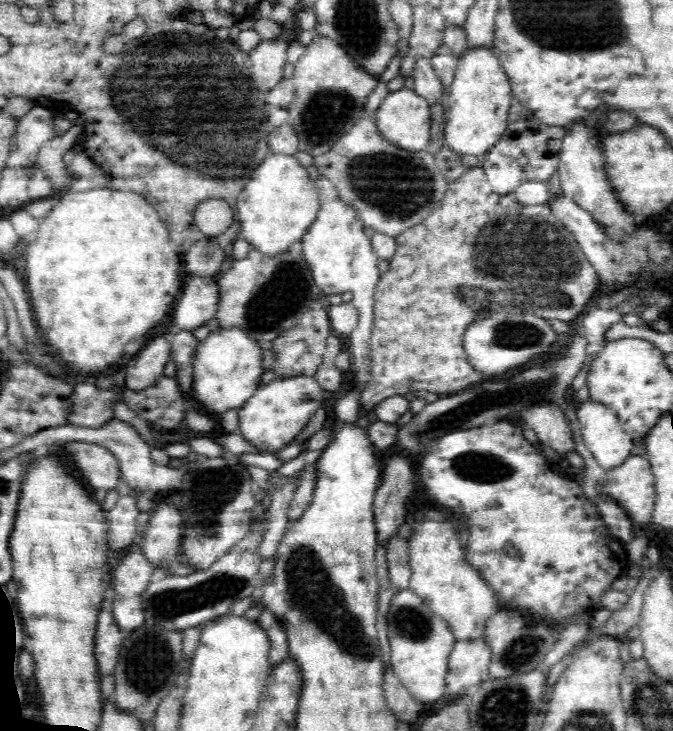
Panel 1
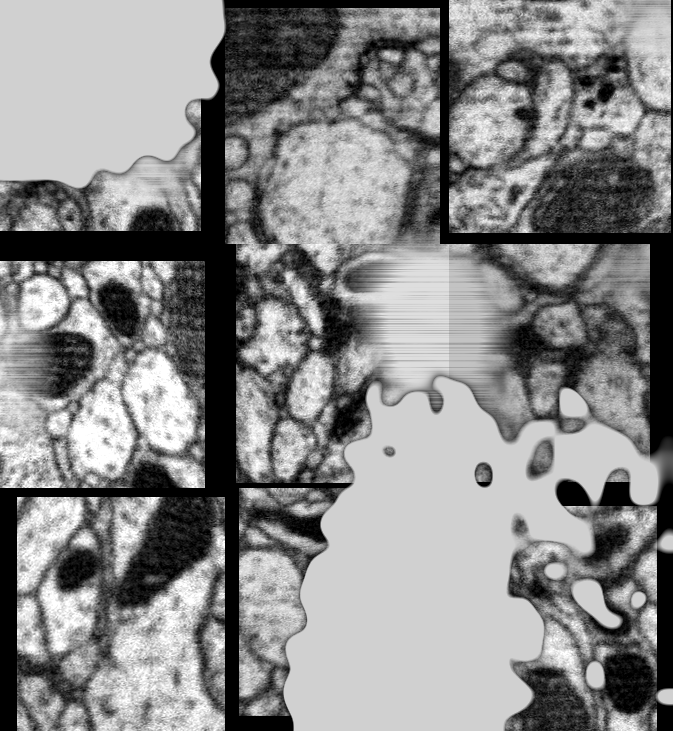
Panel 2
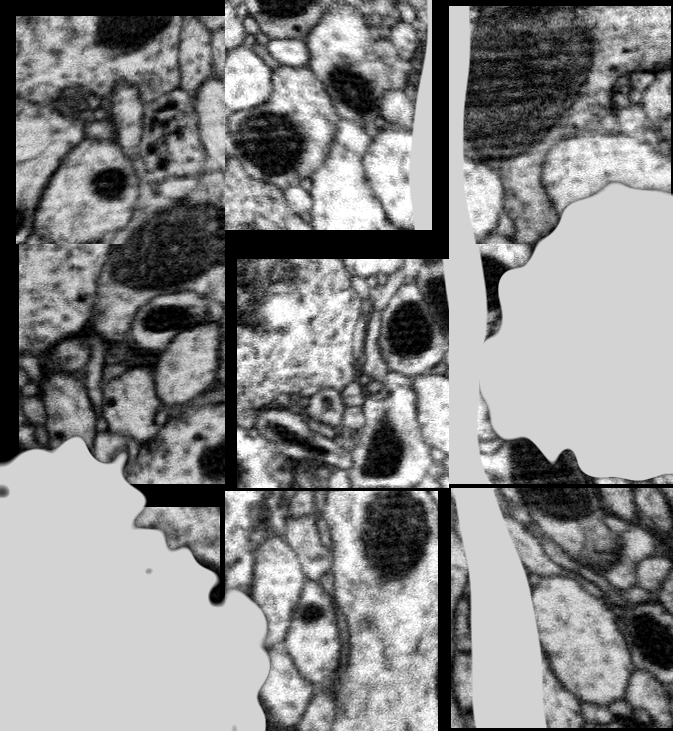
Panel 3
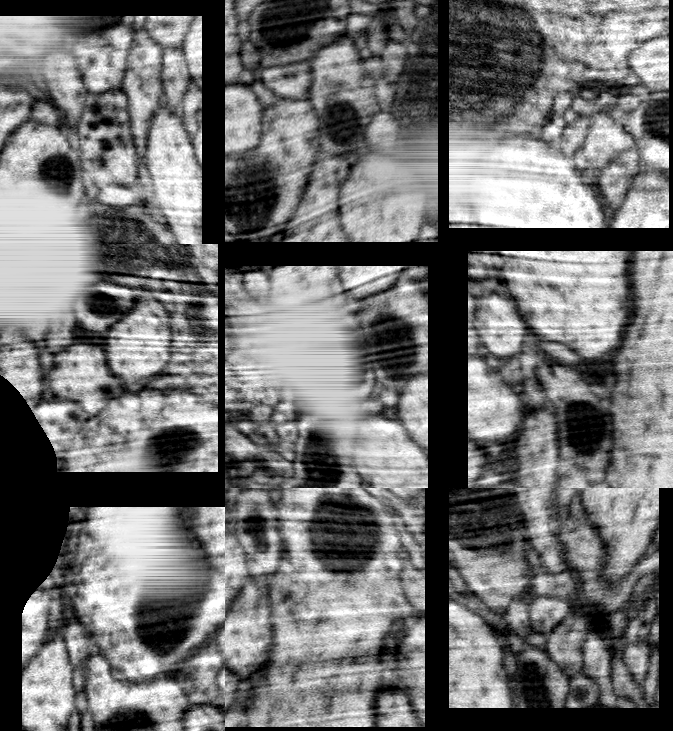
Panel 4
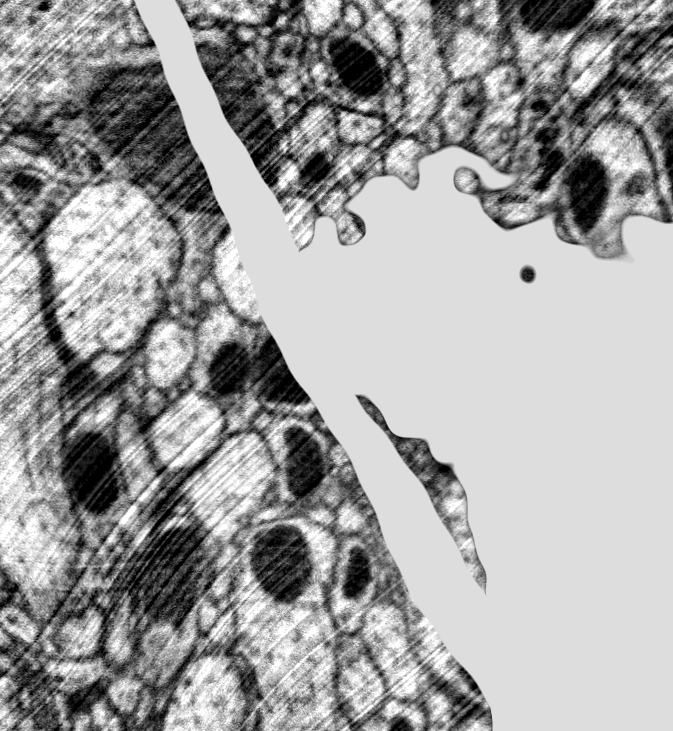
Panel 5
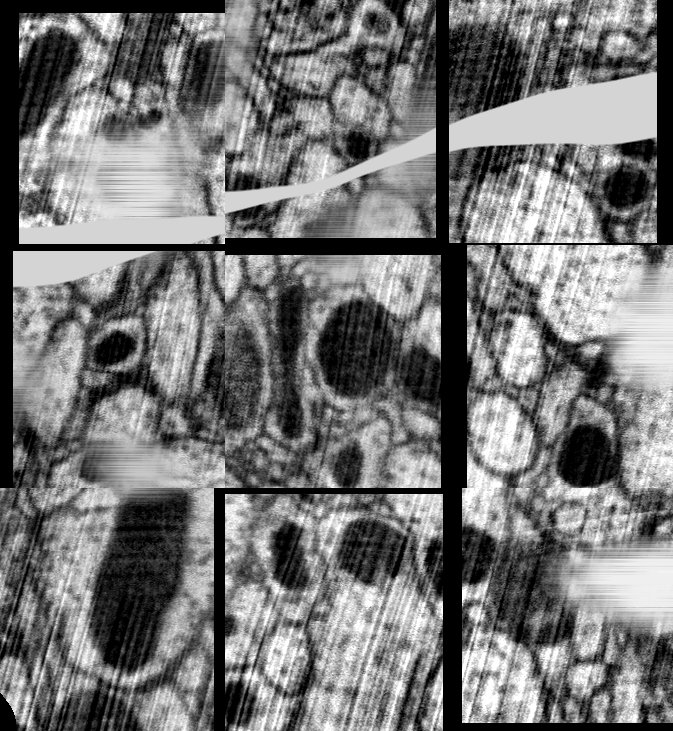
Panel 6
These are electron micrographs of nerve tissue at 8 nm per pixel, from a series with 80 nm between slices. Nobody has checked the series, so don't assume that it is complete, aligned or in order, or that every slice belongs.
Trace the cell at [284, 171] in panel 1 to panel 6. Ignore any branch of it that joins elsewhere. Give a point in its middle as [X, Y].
[395, 260]

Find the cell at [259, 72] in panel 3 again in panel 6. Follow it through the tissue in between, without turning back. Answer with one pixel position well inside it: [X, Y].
[229, 114]

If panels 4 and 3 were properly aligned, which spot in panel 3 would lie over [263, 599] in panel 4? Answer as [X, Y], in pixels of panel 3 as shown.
[331, 602]

